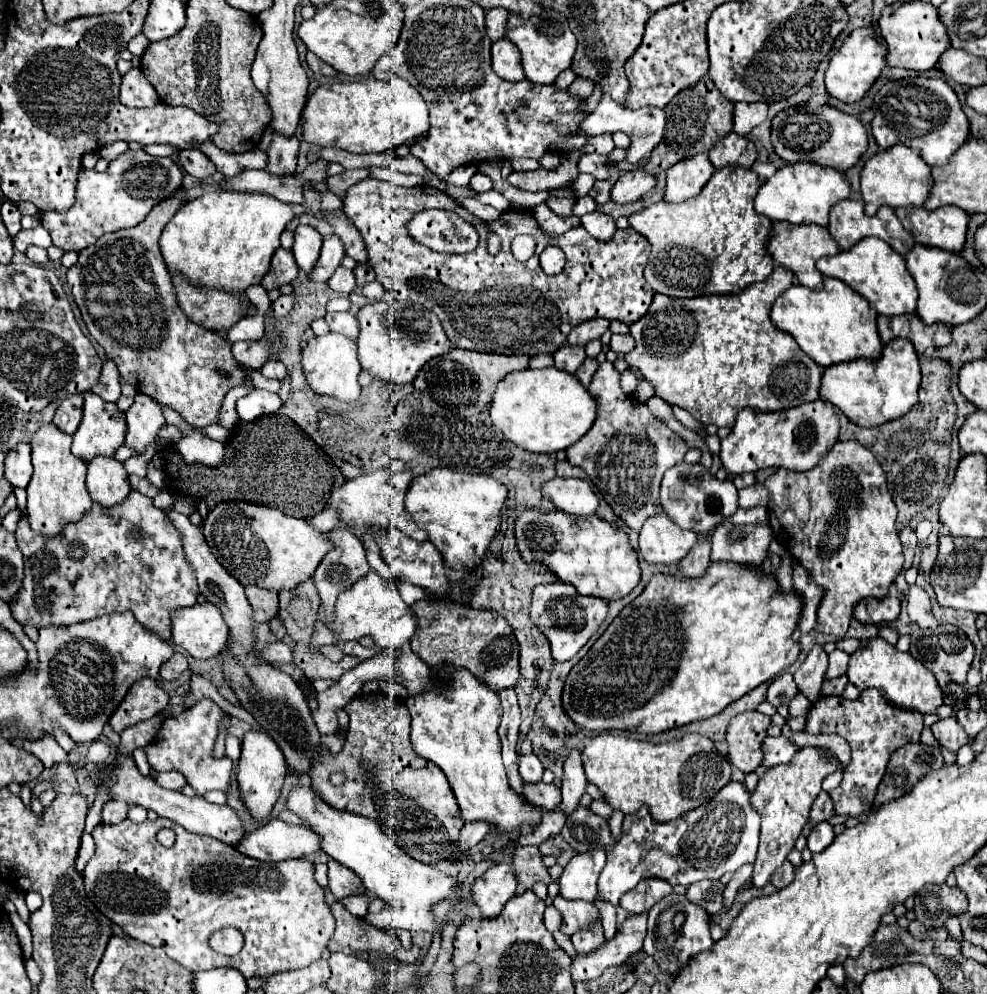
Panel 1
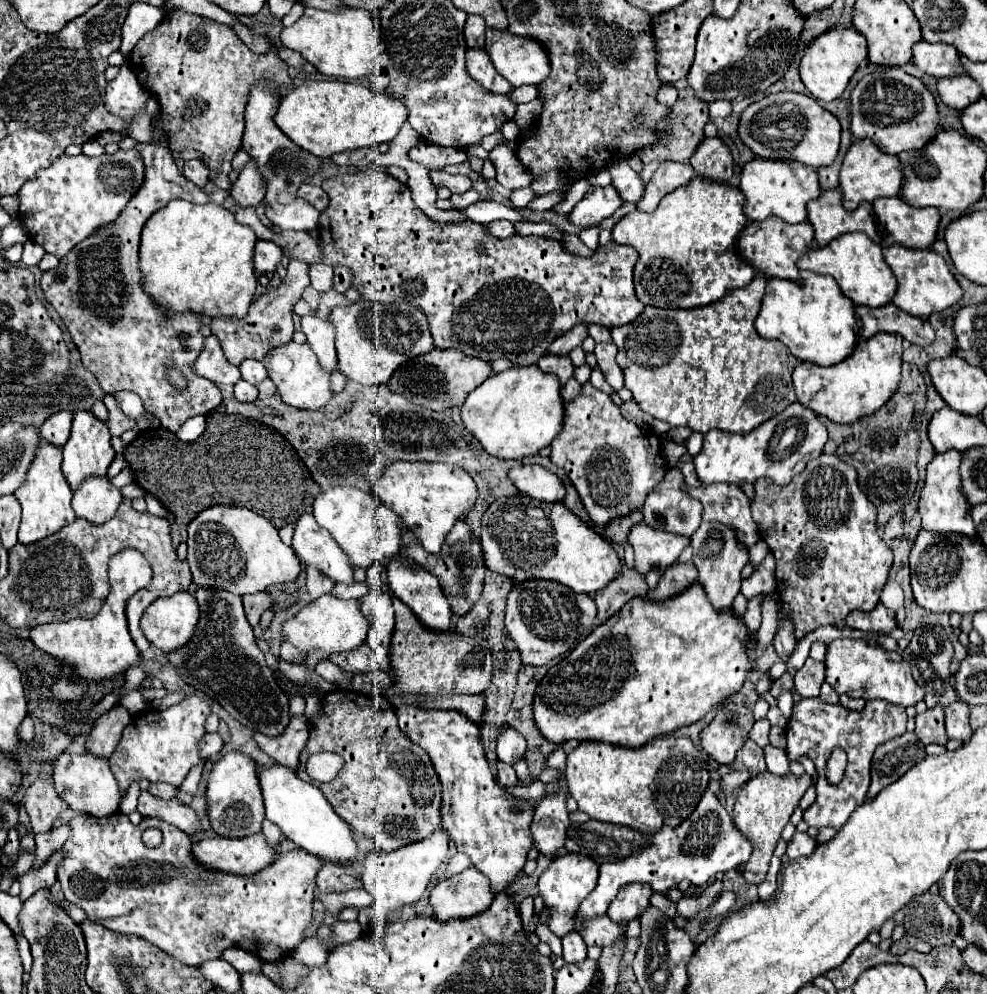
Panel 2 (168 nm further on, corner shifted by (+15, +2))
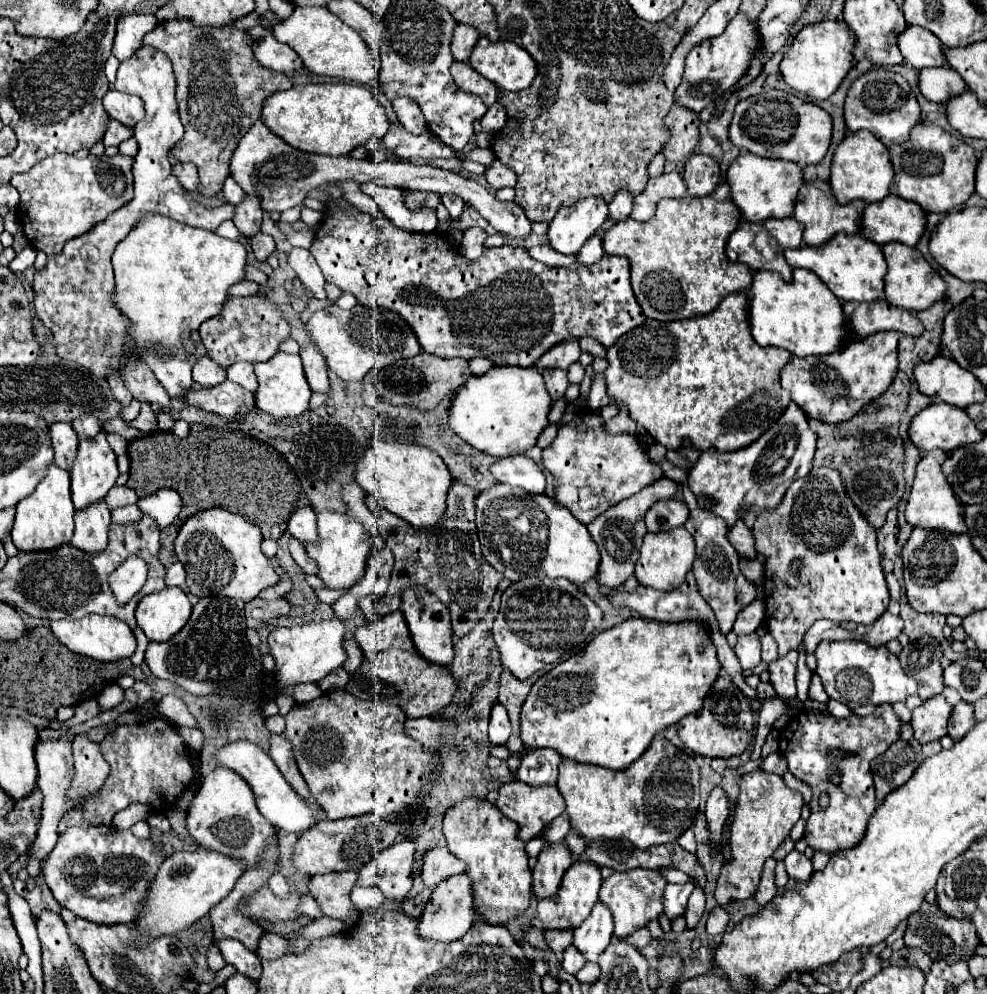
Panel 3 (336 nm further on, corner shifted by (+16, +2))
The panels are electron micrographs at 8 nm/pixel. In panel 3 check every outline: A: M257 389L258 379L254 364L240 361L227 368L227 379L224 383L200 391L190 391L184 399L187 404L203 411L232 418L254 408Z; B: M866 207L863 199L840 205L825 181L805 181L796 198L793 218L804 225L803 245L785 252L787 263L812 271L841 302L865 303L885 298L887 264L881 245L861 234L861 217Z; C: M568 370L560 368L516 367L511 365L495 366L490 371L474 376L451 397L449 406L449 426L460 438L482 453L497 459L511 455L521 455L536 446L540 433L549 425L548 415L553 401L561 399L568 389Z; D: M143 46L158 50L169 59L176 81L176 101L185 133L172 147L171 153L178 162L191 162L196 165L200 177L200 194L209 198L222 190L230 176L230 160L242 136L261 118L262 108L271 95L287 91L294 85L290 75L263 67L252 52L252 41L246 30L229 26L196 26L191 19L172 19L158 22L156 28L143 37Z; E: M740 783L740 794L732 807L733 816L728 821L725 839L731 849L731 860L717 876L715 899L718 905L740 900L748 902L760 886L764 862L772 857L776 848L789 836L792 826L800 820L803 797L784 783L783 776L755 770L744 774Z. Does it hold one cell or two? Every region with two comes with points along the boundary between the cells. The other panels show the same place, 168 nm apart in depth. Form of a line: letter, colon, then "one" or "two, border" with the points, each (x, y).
A: two, border (227, 379), (241, 385), (254, 392)
B: two, border (860, 234), (838, 233), (819, 246), (803, 244)
C: two, border (541, 370), (540, 374), (544, 386), (553, 400)
D: one
E: one

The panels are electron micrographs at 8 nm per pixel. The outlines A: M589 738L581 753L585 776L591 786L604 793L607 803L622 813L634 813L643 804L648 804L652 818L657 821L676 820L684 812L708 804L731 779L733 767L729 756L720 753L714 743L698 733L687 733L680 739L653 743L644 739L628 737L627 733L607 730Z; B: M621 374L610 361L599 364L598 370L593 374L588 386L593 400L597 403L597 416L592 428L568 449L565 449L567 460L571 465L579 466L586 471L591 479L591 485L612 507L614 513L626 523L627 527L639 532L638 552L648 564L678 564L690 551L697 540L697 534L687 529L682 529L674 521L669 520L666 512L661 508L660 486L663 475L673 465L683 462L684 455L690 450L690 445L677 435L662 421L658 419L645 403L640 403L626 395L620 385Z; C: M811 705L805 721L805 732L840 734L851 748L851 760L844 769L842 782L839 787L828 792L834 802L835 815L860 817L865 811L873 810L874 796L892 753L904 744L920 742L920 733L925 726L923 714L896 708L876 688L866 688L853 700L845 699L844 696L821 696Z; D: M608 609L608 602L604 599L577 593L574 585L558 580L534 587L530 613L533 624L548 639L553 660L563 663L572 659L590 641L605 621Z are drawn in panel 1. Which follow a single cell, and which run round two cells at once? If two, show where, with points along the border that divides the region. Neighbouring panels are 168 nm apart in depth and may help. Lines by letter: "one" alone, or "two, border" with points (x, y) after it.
A: one
B: two, border (662, 511), (652, 515), (641, 526), (639, 531)
C: one
D: one

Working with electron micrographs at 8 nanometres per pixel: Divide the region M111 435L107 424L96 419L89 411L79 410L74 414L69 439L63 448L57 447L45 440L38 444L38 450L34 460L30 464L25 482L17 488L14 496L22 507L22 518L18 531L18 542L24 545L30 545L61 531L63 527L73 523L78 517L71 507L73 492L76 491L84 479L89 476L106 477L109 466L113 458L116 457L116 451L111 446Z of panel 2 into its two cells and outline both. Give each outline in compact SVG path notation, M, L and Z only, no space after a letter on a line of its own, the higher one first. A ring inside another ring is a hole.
M79 410L74 414L69 439L62 448L62 470L73 491L89 476L107 476L109 466L116 457L111 437L107 424L96 419L89 411Z
M41 440L25 482L14 493L22 507L18 542L30 545L42 541L78 519L71 507L73 492L62 470L62 448Z

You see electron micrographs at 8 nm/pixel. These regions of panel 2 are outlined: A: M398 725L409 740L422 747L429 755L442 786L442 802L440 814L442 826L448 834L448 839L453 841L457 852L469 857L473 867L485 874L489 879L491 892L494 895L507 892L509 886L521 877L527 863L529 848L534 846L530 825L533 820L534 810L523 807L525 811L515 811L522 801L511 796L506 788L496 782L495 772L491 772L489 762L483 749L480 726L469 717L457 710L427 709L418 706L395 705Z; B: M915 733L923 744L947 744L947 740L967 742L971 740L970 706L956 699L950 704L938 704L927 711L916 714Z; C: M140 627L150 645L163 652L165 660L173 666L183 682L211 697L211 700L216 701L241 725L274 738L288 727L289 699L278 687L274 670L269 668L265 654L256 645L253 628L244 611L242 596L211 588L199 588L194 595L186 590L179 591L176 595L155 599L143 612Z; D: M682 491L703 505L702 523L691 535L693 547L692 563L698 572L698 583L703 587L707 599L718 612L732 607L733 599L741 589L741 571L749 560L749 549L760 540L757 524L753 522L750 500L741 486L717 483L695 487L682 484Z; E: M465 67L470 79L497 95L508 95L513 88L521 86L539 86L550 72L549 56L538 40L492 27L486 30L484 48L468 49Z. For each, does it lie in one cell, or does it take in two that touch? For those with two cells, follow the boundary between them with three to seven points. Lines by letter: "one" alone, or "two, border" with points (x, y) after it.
A: one
B: two, border (944, 705), (943, 724), (948, 739)
C: two, border (194, 595), (199, 611), (195, 628), (183, 645), (170, 650), (164, 655)
D: two, border (702, 520), (717, 520), (725, 524), (735, 533), (736, 538), (748, 550)
E: two, border (484, 48), (492, 66), (514, 87)

